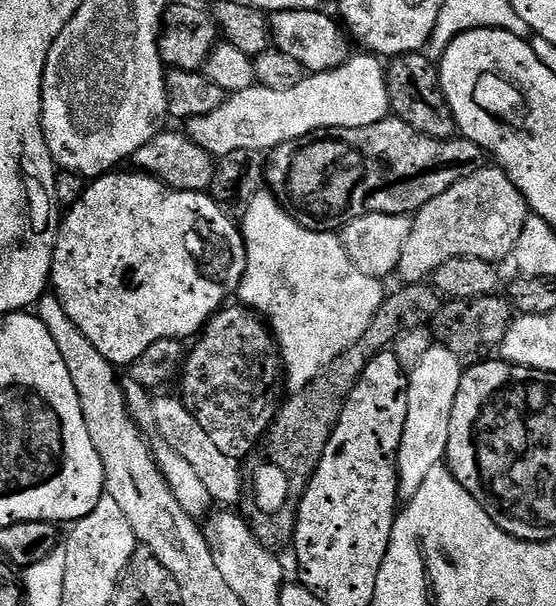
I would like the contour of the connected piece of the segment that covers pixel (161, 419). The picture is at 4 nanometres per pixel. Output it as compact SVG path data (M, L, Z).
M179 398L160 399L151 404L150 411L156 414L156 427L160 435L165 439L164 443L181 457L185 458L195 473L198 473L198 481L206 489L209 500L216 503L236 503L240 499L240 490L245 490L246 483L240 480L240 471L233 460L226 458L218 449L210 437L206 437L206 431L198 425L196 418L189 413Z

